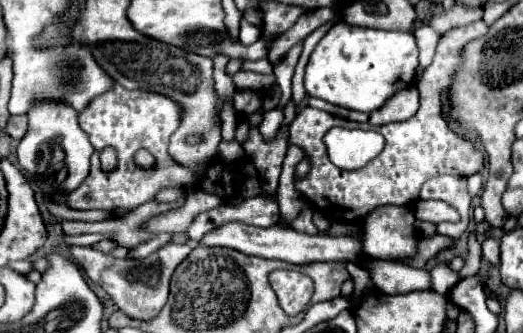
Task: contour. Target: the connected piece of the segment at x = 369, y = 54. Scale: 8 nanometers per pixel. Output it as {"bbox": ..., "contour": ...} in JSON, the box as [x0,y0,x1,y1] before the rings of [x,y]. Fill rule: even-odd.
{"bbox":[305,23,419,111],"contour":[[[335,23],[311,53],[305,71],[305,89],[309,95],[345,109],[373,111],[393,93],[413,83],[413,71],[419,65],[417,55],[415,39],[407,31]]]}

